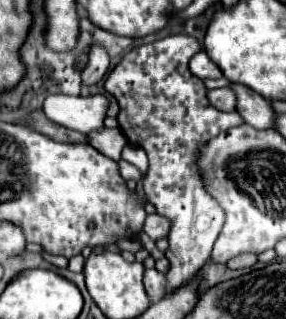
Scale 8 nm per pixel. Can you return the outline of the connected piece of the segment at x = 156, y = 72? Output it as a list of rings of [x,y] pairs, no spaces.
[[[172,34],[172,36],[166,36],[152,44],[142,44],[138,48],[132,48],[128,54],[124,54],[120,64],[108,74],[108,78],[104,82],[104,90],[110,92],[120,104],[120,112],[116,116],[120,130],[124,132],[124,136],[128,138],[130,144],[140,146],[148,154],[148,170],[142,180],[148,202],[152,202],[156,206],[160,216],[166,216],[168,220],[172,220],[172,232],[168,234],[170,248],[166,252],[166,258],[172,264],[170,272],[166,274],[166,278],[168,278],[166,290],[168,292],[176,290],[178,286],[182,286],[184,282],[194,278],[198,274],[198,270],[210,260],[212,246],[224,226],[224,210],[206,192],[204,178],[196,166],[198,154],[200,154],[202,146],[208,140],[212,140],[214,136],[218,136],[220,132],[240,126],[240,122],[244,124],[244,120],[238,112],[220,112],[220,110],[212,108],[212,104],[206,96],[208,88],[204,86],[204,82],[200,78],[196,78],[190,72],[188,62],[200,50],[202,50],[202,46],[194,36]]]

